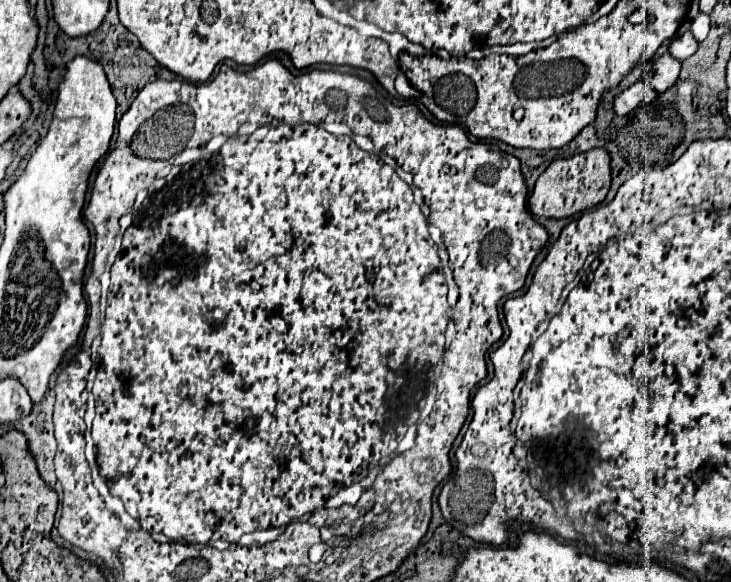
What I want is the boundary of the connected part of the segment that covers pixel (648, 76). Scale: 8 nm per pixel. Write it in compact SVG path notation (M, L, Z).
M664 53L658 59L654 59L650 67L646 67L642 81L646 81L656 93L664 93L668 85L672 85L678 79L678 73L680 73L680 63L668 57L668 53Z

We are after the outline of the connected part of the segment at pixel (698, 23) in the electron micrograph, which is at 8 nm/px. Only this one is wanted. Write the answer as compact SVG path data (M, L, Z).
M700 13L700 15L698 15L694 21L692 21L690 31L692 31L694 39L696 39L698 43L702 43L702 41L706 39L708 31L710 31L710 17L708 17L706 13Z

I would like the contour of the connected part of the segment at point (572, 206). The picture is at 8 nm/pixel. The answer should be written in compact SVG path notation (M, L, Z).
M590 149L568 159L556 159L538 177L534 191L528 199L530 211L538 217L566 219L574 213L590 209L604 201L610 189L610 155L606 149Z

